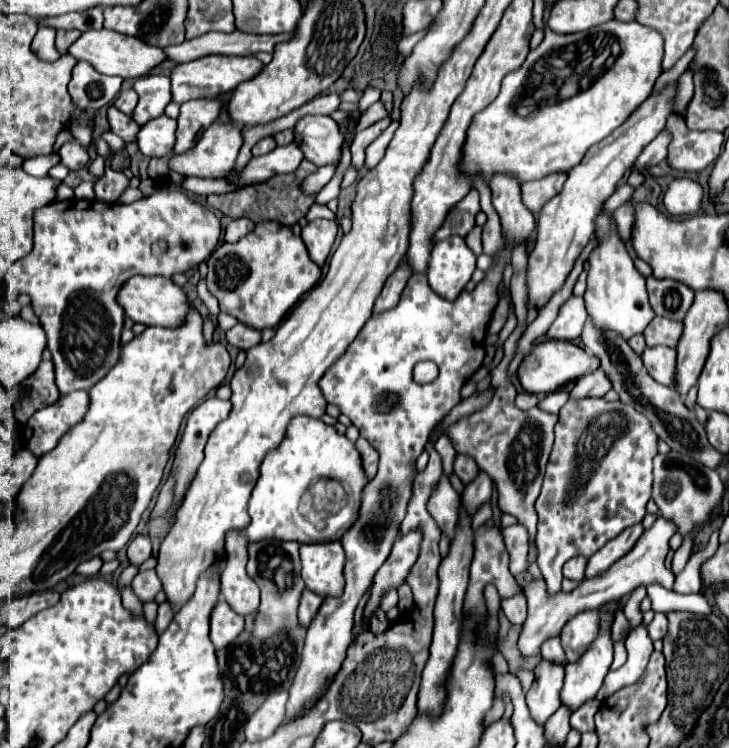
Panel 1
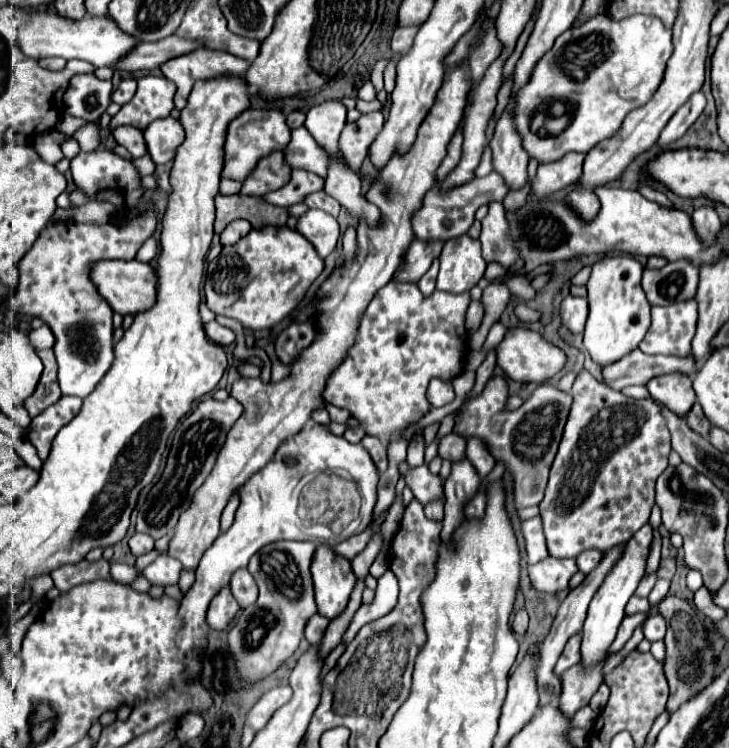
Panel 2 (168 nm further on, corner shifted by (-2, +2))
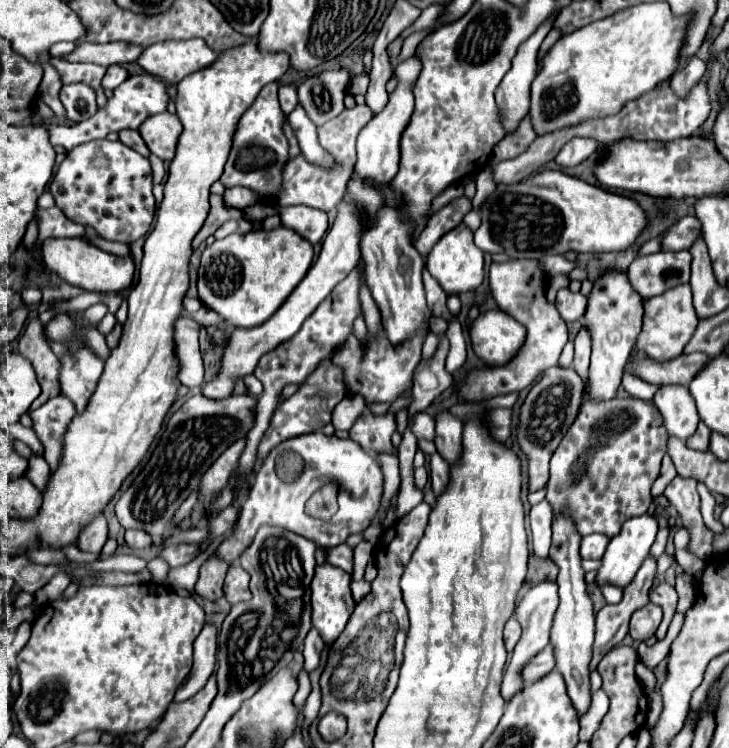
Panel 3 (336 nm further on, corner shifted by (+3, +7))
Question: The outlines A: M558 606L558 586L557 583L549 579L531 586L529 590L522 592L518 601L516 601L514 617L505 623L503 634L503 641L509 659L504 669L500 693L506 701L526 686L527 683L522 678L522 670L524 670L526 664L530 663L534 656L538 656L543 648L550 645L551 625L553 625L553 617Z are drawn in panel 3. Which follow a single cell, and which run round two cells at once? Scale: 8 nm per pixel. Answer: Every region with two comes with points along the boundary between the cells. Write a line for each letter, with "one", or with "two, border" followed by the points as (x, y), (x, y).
A: two, border (513, 617), (518, 621), (521, 632), (509, 656)

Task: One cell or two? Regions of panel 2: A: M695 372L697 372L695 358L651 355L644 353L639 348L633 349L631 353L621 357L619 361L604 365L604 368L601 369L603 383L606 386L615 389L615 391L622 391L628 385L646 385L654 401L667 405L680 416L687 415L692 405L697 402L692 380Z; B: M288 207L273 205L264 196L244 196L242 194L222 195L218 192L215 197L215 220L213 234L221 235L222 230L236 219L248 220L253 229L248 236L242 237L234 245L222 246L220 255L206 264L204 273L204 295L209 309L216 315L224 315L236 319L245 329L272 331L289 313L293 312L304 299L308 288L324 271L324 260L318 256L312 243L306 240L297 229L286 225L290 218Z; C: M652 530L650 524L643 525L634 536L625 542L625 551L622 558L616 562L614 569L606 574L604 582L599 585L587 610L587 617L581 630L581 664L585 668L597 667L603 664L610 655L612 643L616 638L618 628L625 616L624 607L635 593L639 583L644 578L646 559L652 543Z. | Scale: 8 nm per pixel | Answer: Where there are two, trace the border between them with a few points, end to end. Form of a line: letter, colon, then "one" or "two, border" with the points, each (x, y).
A: two, border (691, 377), (681, 371), (672, 371), (654, 376), (645, 384)
B: two, border (285, 225), (265, 224), (262, 227), (253, 228)
C: one

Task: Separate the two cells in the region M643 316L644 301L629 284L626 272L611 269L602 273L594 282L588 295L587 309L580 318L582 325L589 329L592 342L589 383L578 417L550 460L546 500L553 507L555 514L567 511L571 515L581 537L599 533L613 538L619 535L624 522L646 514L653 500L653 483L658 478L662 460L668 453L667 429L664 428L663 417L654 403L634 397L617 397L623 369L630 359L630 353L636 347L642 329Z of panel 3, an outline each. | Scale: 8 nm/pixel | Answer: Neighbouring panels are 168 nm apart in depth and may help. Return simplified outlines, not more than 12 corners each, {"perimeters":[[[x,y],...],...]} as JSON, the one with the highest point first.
{"perimeters":[[[626,272],[594,282],[580,318],[592,353],[587,393],[617,397],[642,329]],[[596,401],[550,460],[581,537],[646,514],[666,453],[653,402]]]}

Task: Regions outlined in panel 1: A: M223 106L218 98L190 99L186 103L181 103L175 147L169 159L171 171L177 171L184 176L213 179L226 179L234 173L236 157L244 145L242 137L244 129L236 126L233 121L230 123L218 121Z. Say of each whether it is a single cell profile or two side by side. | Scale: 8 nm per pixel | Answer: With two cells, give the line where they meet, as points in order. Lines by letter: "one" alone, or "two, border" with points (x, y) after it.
A: two, border (217, 120), (197, 138), (191, 149), (182, 154), (173, 155)

